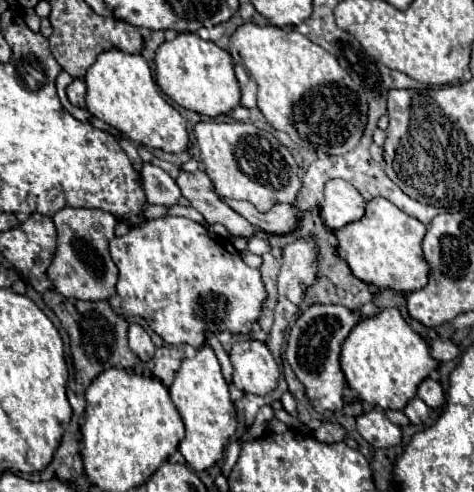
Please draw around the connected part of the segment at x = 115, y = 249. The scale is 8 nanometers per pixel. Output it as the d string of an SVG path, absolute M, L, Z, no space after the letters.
M159 217L123 237L115 237L111 241L111 257L119 267L117 293L109 299L115 313L143 317L171 345L193 345L197 341L195 347L201 347L207 331L249 333L267 297L259 269L245 265L233 243L229 251L219 235L209 233L187 217Z

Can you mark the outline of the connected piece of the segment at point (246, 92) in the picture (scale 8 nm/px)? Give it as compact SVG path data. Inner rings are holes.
M235 65L235 75L237 75L237 81L241 85L241 105L247 107L247 109L257 107L257 103L255 103L257 83L247 75L247 71L245 71L243 65Z

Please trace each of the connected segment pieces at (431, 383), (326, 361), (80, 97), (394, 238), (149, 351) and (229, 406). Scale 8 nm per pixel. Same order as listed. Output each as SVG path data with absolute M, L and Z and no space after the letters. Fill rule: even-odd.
M425 379L425 381L421 381L421 385L419 385L419 389L417 389L417 397L419 399L423 399L429 407L441 407L443 403L445 403L445 393L443 393L443 387L439 385L439 381L435 381L435 379Z
M311 305L303 311L293 323L287 339L287 361L295 371L297 379L305 385L307 397L317 413L339 411L343 407L343 389L345 377L339 367L339 349L353 325L359 323L357 311L347 309L345 305Z
M75 79L67 87L67 97L69 97L71 105L75 105L75 107L85 107L85 95L87 95L87 85L81 79Z
M383 197L371 199L365 215L359 221L341 227L335 235L339 239L337 253L347 261L351 273L363 283L371 283L379 291L393 289L401 293L411 293L425 287L429 275L429 265L421 251L425 225L415 217L405 215L391 201Z
M131 325L129 327L129 349L141 361L149 361L155 355L155 345L153 345L151 337L143 331L141 325Z
M201 347L193 359L183 359L179 371L175 373L175 381L169 387L169 393L187 429L179 451L195 471L205 471L223 459L225 445L237 429L235 405L229 397L229 387L221 375L221 365L211 347Z

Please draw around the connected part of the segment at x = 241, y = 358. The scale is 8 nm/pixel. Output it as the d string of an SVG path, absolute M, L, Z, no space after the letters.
M239 341L229 351L233 385L243 393L267 395L277 387L279 365L261 341Z

